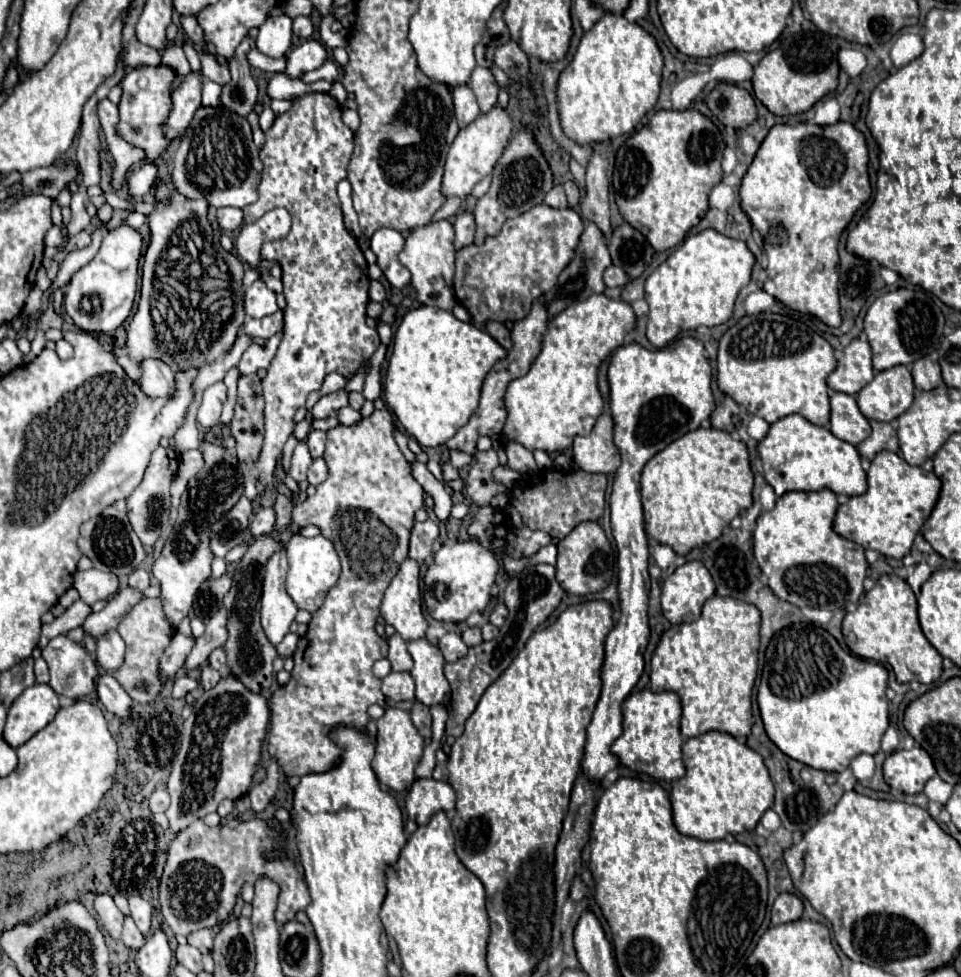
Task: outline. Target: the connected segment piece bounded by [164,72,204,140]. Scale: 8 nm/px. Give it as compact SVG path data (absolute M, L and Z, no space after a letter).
M190 72L184 76L182 84L174 90L172 94L172 112L168 116L168 122L164 126L166 136L170 140L176 140L178 136L182 136L194 116L194 112L198 110L200 104L200 94L202 94L202 82L204 76L198 72Z

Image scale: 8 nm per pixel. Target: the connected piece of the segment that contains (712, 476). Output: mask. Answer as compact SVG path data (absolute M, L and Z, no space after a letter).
M718 428L692 430L650 458L642 470L640 488L646 534L660 544L672 546L676 554L686 556L692 548L718 538L718 534L722 534L722 530L732 522L734 516L740 514L740 510L752 506L752 486L754 474L750 470L750 456L744 442L734 440L728 432Z

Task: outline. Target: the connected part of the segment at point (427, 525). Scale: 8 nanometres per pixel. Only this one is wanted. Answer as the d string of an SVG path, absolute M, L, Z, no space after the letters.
M434 520L414 522L410 532L410 558L424 562L430 556L430 546L438 538L438 524Z

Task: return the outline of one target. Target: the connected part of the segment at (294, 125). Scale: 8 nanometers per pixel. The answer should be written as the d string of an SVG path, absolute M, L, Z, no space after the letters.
M310 92L306 96L294 98L292 108L280 116L276 116L274 124L266 132L266 144L260 150L260 158L264 162L262 182L258 186L258 200L244 208L244 222L258 220L264 212L272 208L286 208L292 214L292 236L286 236L276 242L266 242L262 246L262 256L266 260L276 260L282 266L282 282L284 282L284 338L278 346L278 352L268 368L266 378L262 380L264 398L266 398L266 434L264 448L258 468L258 480L264 486L274 482L274 468L282 454L284 442L294 430L294 412L306 404L306 396L314 390L320 390L322 380L330 372L342 374L350 380L356 368L374 354L380 346L380 338L376 328L366 326L366 304L368 304L368 264L358 248L356 238L344 228L340 200L336 194L336 186L346 178L346 166L350 162L350 154L354 148L354 134L342 122L340 104L324 92Z

